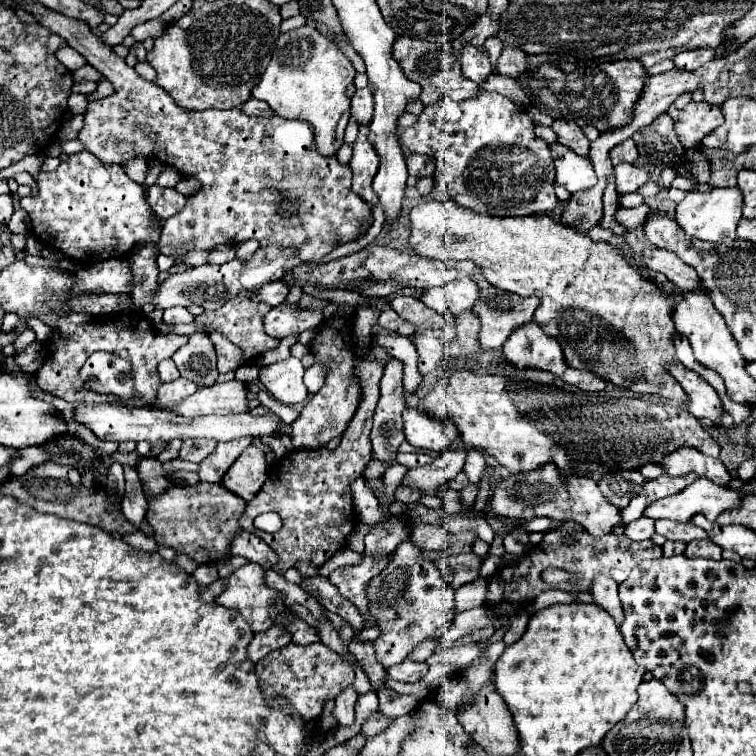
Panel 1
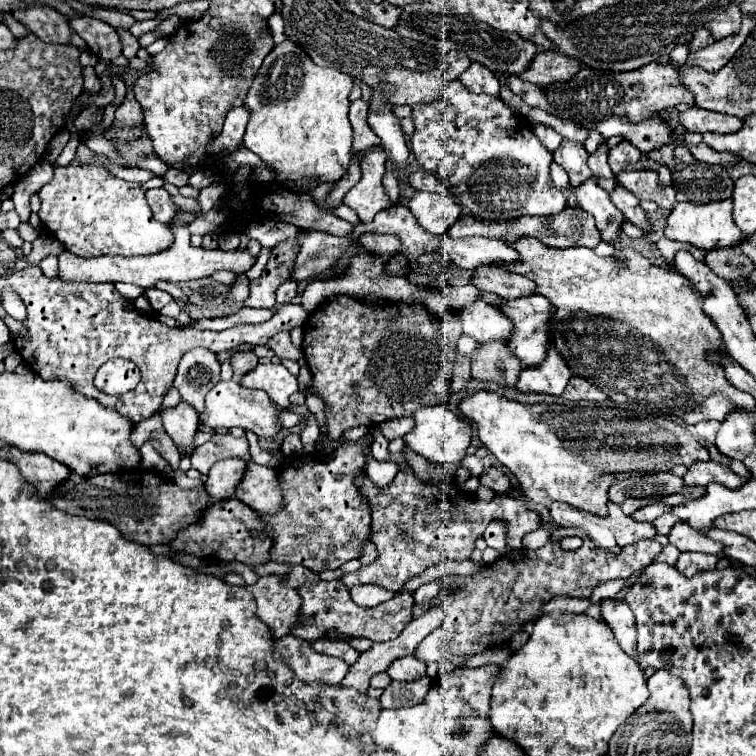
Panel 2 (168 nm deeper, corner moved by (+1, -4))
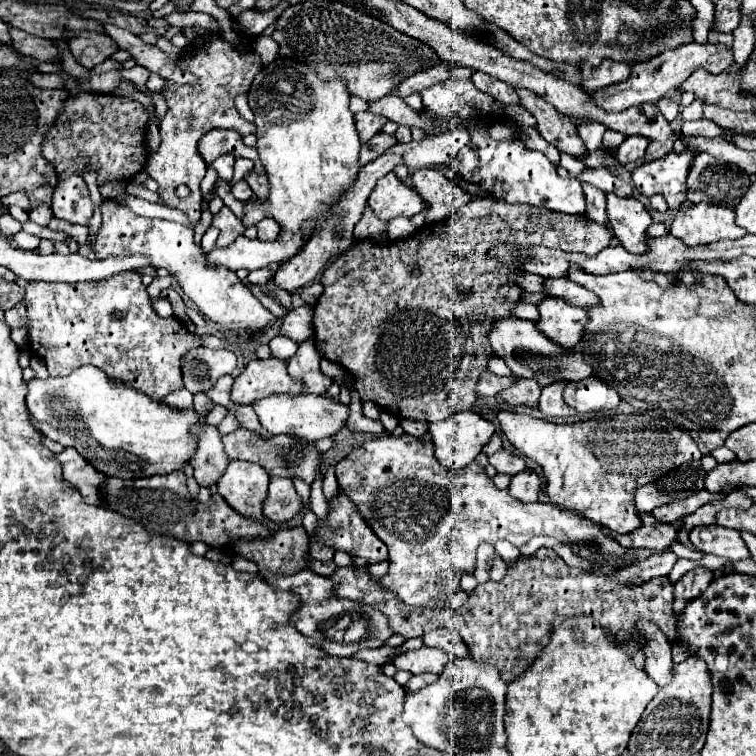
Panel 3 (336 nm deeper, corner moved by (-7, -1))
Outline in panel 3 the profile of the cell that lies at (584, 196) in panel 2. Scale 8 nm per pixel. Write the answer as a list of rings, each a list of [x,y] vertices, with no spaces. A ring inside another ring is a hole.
[[[607,195],[607,213],[613,221],[613,233],[621,241],[621,245],[637,255],[649,251],[647,247],[647,229],[653,223],[649,211],[639,199],[633,197],[617,197]]]

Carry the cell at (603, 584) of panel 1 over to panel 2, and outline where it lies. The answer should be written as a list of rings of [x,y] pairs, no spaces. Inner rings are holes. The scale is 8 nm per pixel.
[[[605,598],[605,600],[601,600],[601,614],[603,614],[605,622],[611,626],[619,646],[625,652],[629,652],[629,656],[637,658],[637,652],[633,652],[633,644],[637,640],[637,630],[635,630],[633,612],[629,610],[629,606],[625,602]]]

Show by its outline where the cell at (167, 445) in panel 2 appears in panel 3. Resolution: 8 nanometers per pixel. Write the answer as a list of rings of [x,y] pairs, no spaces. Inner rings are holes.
[[[179,389],[175,393],[169,393],[165,397],[165,403],[171,407],[177,407],[177,409],[187,409],[193,405],[193,393],[189,393],[187,389]]]

